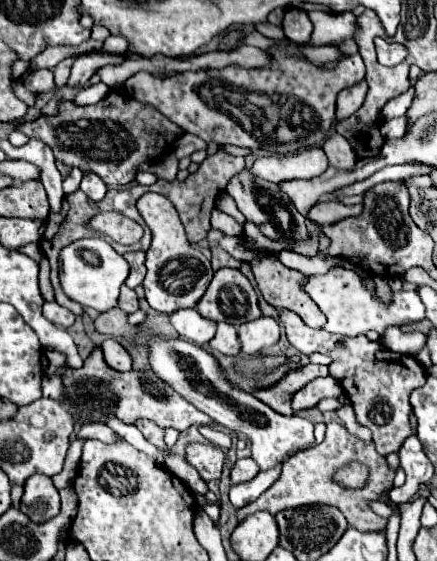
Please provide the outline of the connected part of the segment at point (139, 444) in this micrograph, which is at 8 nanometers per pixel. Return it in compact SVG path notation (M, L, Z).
M108 418L104 424L108 424L114 432L118 432L120 436L124 436L124 440L130 442L134 448L138 448L138 450L150 454L152 458L158 458L158 462L164 464L164 458L162 458L162 454L158 452L158 448L156 448L154 444L150 444L150 442L142 436L142 432L140 432L136 426L132 426L132 424L124 424L124 422L118 420L118 418Z

